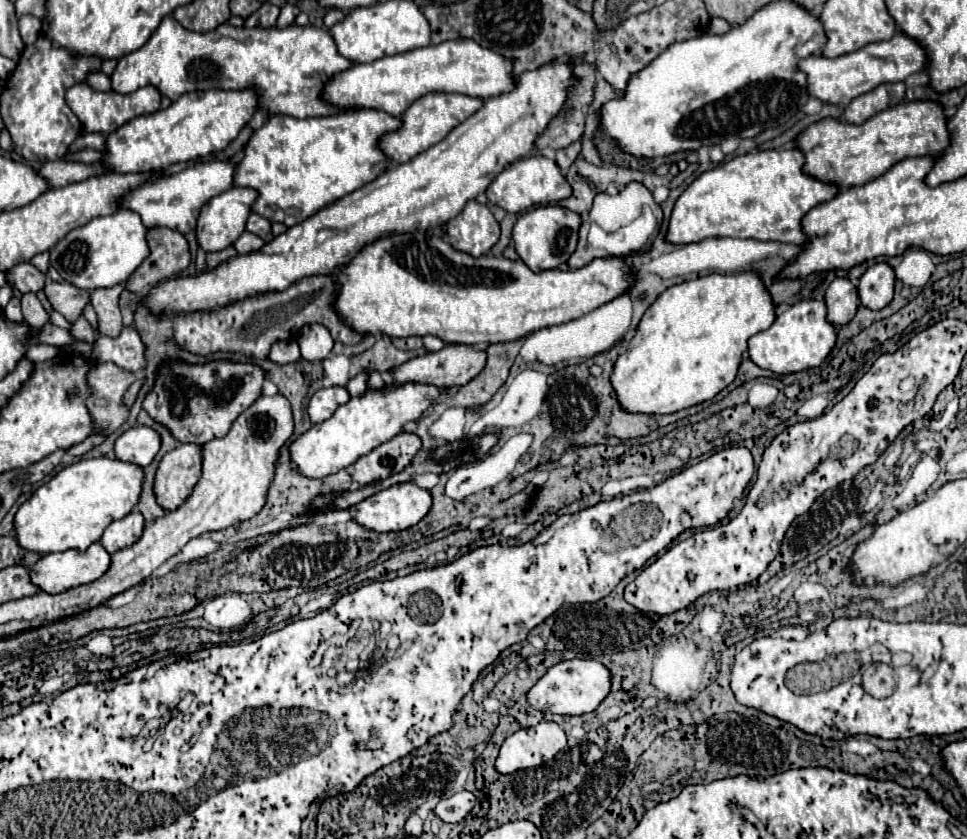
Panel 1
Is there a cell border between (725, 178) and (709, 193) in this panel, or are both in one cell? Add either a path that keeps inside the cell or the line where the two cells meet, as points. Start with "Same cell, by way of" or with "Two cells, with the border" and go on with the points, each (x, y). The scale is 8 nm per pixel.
Same cell, by way of (712, 200)

